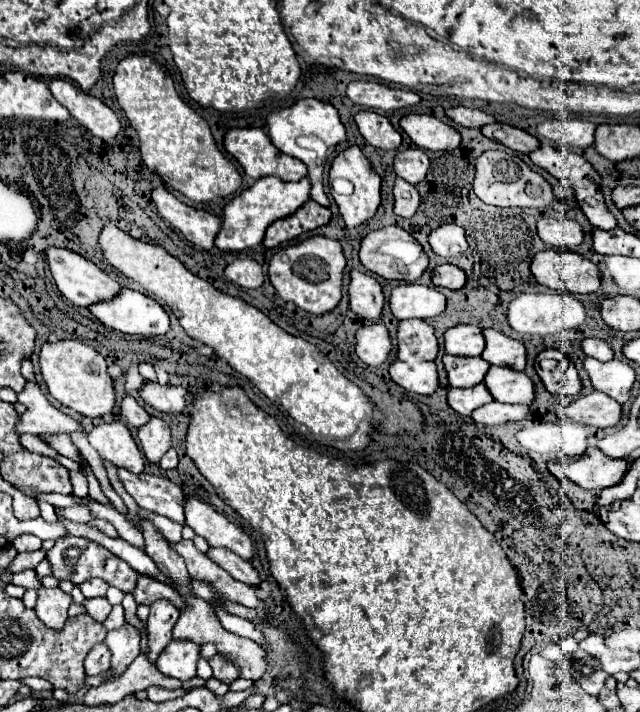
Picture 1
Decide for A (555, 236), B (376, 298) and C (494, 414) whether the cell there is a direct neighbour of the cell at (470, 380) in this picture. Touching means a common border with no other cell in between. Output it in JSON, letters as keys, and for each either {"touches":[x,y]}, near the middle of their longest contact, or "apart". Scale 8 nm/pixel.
{"A":"apart","B":"apart","C":"apart"}

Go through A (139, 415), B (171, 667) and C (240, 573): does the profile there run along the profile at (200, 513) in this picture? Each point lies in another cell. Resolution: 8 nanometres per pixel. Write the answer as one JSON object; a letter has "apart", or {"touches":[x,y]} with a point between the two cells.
{"A":"apart","B":"apart","C":{"touches":[232,551]}}

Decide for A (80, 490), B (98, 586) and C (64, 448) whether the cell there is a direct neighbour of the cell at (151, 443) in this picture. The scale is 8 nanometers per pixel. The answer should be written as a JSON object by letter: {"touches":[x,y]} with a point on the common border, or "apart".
{"A":"apart","B":"apart","C":"apart"}

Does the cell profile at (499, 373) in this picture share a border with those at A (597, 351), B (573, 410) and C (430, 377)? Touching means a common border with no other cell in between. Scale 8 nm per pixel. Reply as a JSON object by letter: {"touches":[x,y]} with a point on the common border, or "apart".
{"A":"apart","B":"apart","C":"apart"}

